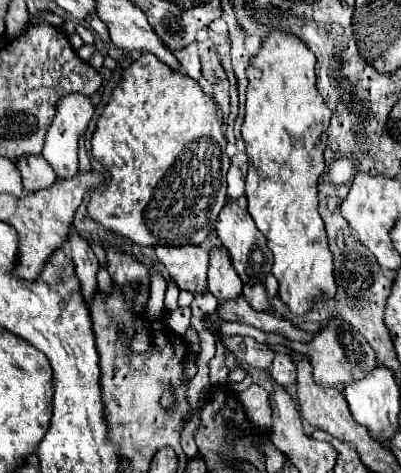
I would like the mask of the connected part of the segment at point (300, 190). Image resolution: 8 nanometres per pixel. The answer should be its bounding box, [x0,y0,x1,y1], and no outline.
[241,31,335,315]

